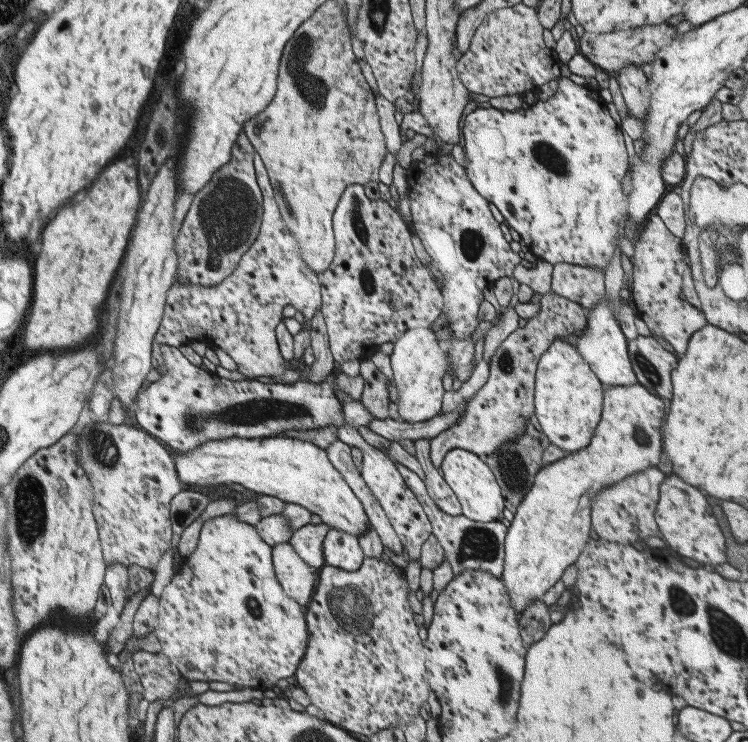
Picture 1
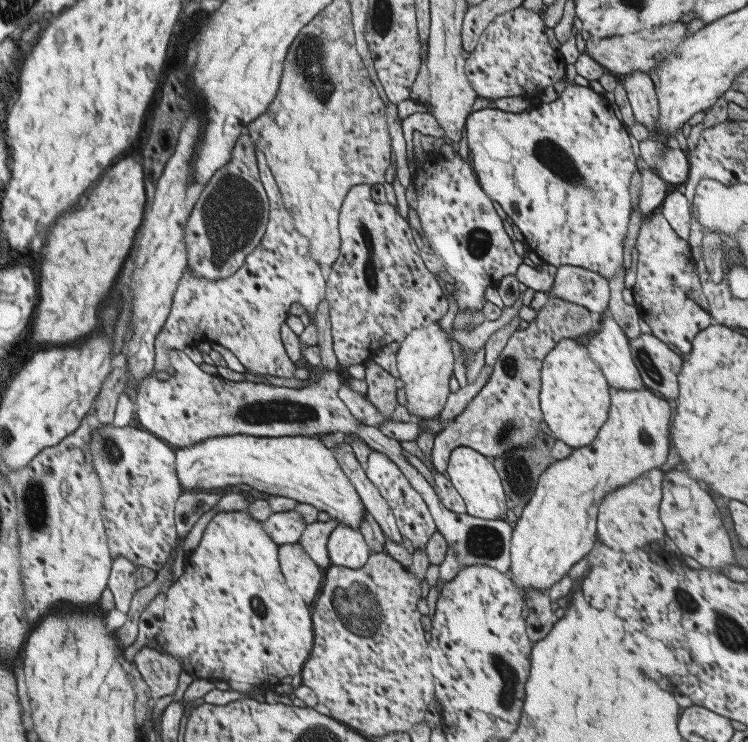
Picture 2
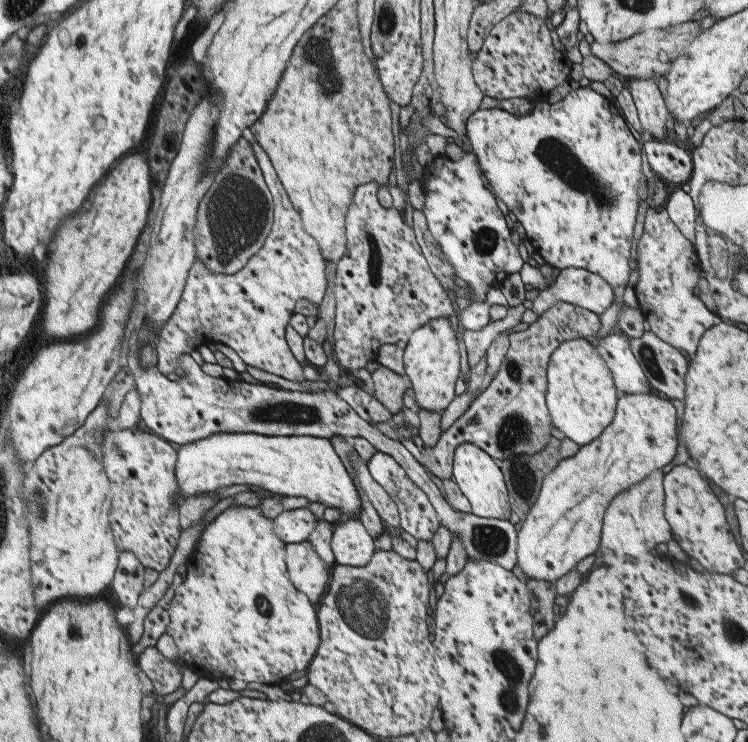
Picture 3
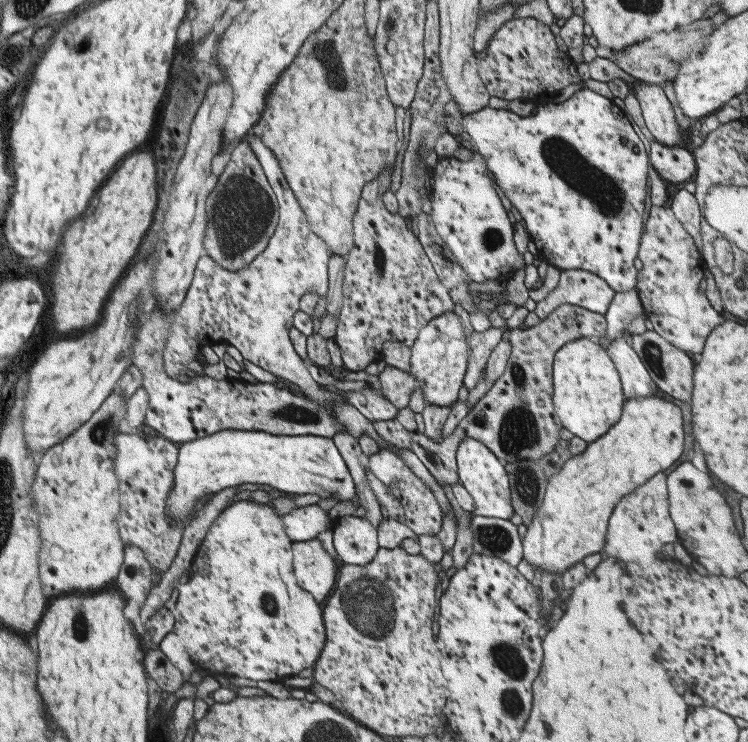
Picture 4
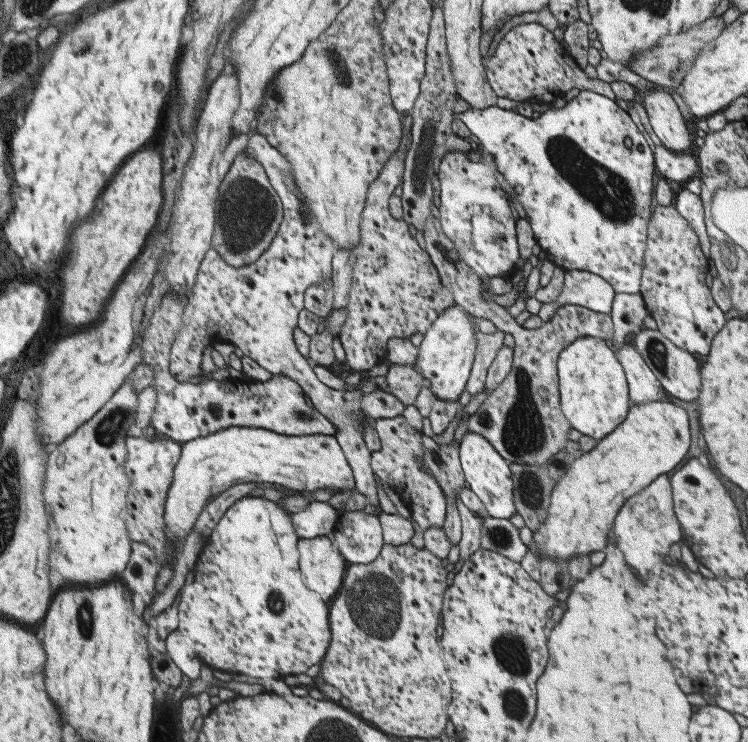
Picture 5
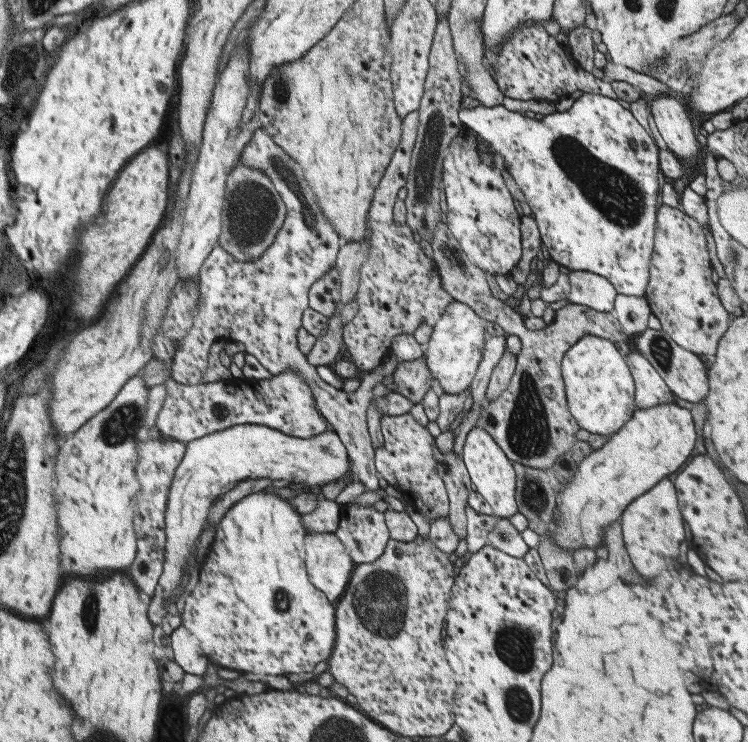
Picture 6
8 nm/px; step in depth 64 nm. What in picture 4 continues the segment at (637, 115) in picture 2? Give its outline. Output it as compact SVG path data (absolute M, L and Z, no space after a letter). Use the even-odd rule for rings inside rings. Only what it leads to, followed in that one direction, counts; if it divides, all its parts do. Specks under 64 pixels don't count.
M635 82L631 84L629 90L639 102L641 116L649 134L663 146L681 144L683 134L675 124L675 114L661 86L651 84L651 82Z

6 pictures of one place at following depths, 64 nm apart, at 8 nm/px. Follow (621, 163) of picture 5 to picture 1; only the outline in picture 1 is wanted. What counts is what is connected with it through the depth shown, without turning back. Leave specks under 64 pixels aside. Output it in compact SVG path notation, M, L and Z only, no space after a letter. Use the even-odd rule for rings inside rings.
M557 78L553 96L531 106L523 106L515 112L495 110L491 106L477 106L463 116L463 170L475 192L491 202L503 216L503 224L515 230L521 242L529 248L533 260L547 264L575 264L603 270L611 260L615 248L617 226L625 202L625 176L629 172L627 154L623 144L623 132L609 118L605 102L587 86L577 86L567 78Z

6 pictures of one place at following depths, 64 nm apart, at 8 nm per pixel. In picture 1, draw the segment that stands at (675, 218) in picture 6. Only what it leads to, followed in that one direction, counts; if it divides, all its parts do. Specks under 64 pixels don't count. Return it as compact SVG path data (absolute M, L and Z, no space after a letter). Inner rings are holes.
M651 212L647 216L647 222L643 222L639 232L635 234L633 256L631 256L633 258L631 260L631 266L633 266L631 298L635 302L637 316L647 324L647 328L651 330L651 336L659 336L673 346L673 352L677 358L685 354L691 334L707 326L701 310L689 306L689 302L679 298L679 290L681 290L679 264L683 264L683 258L679 252L681 242L683 240L669 234L661 218L655 212Z

